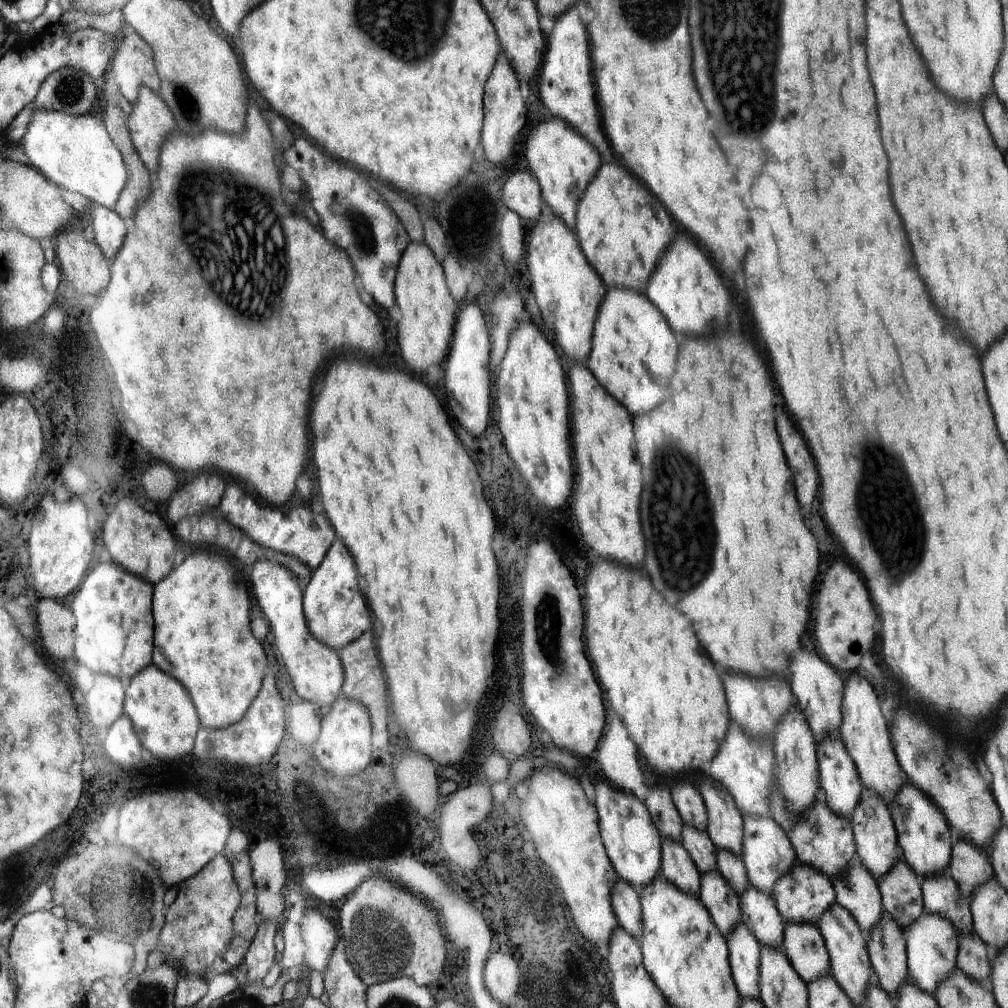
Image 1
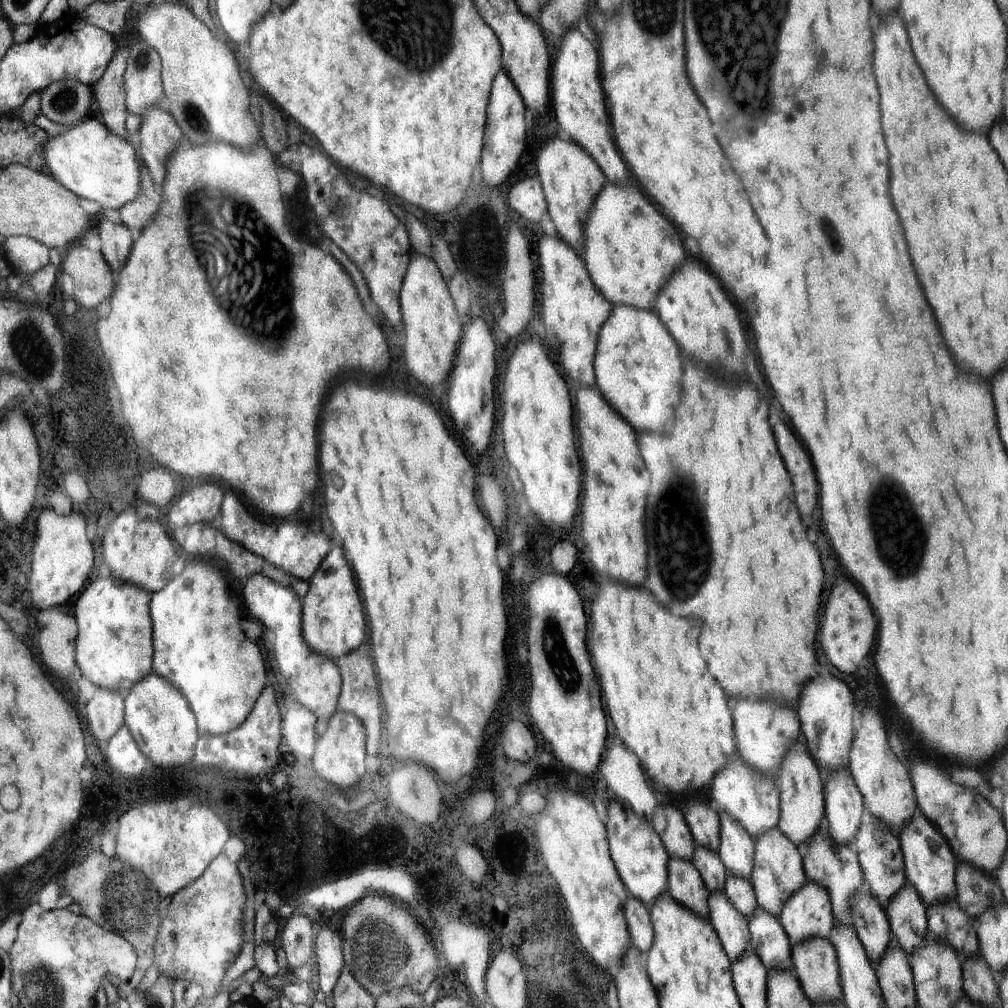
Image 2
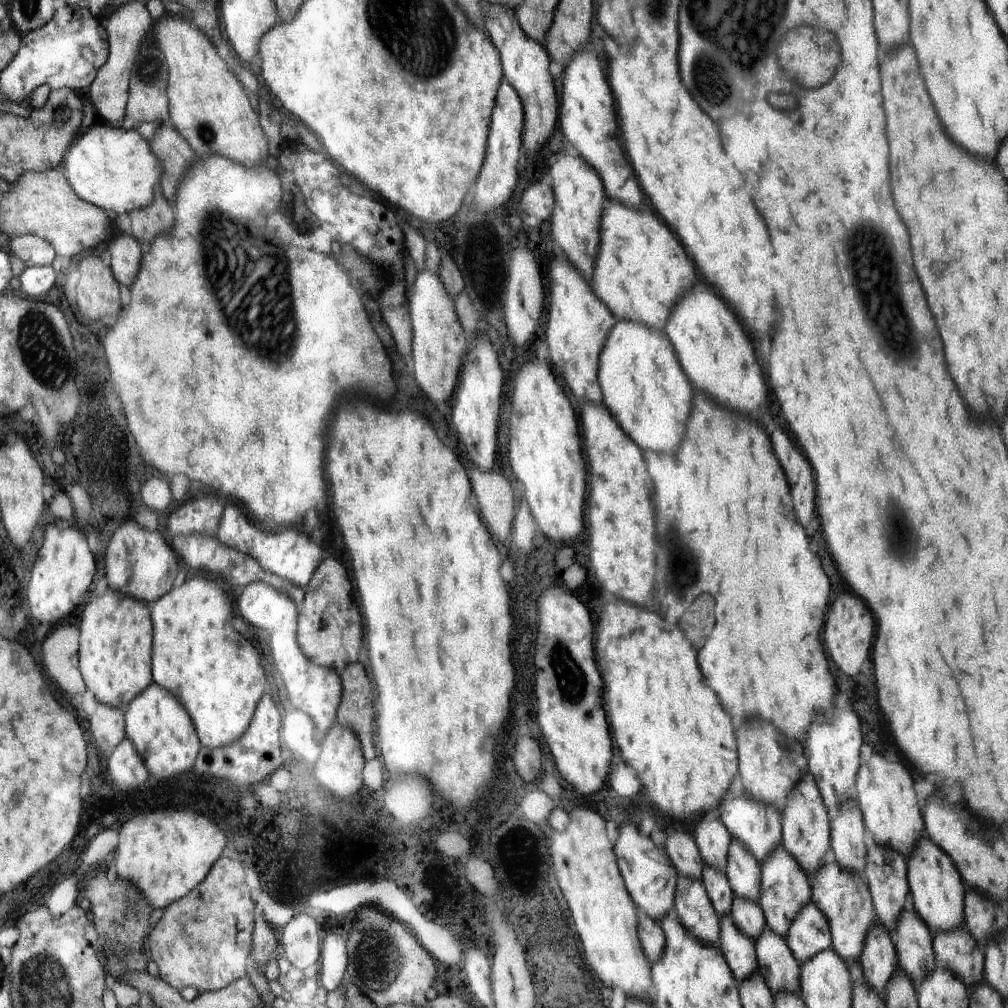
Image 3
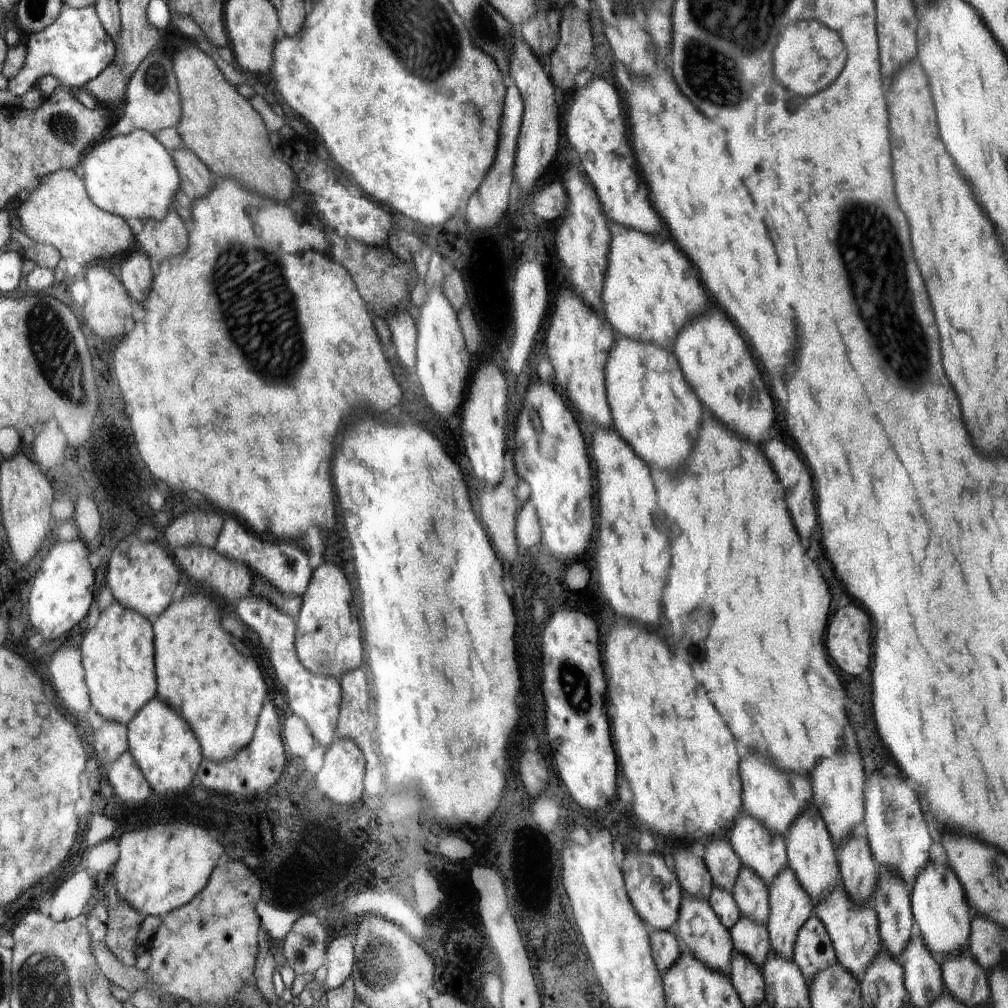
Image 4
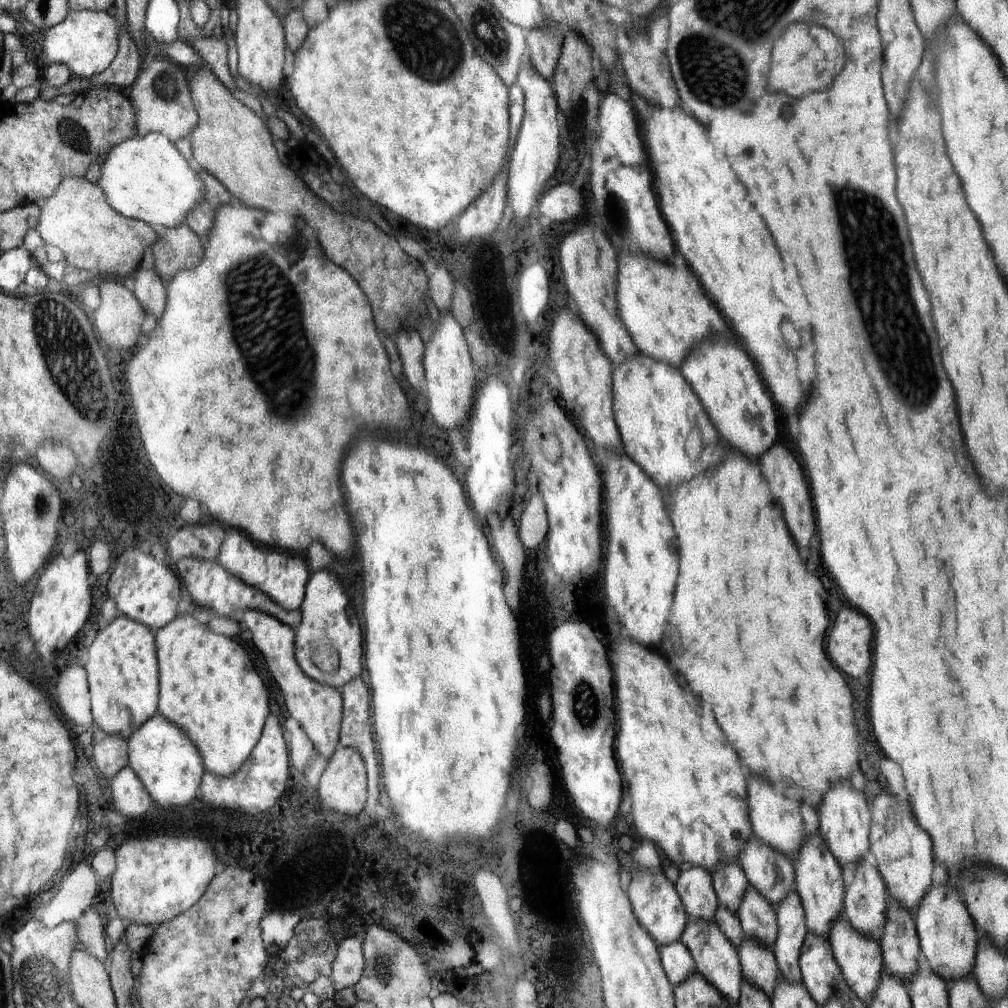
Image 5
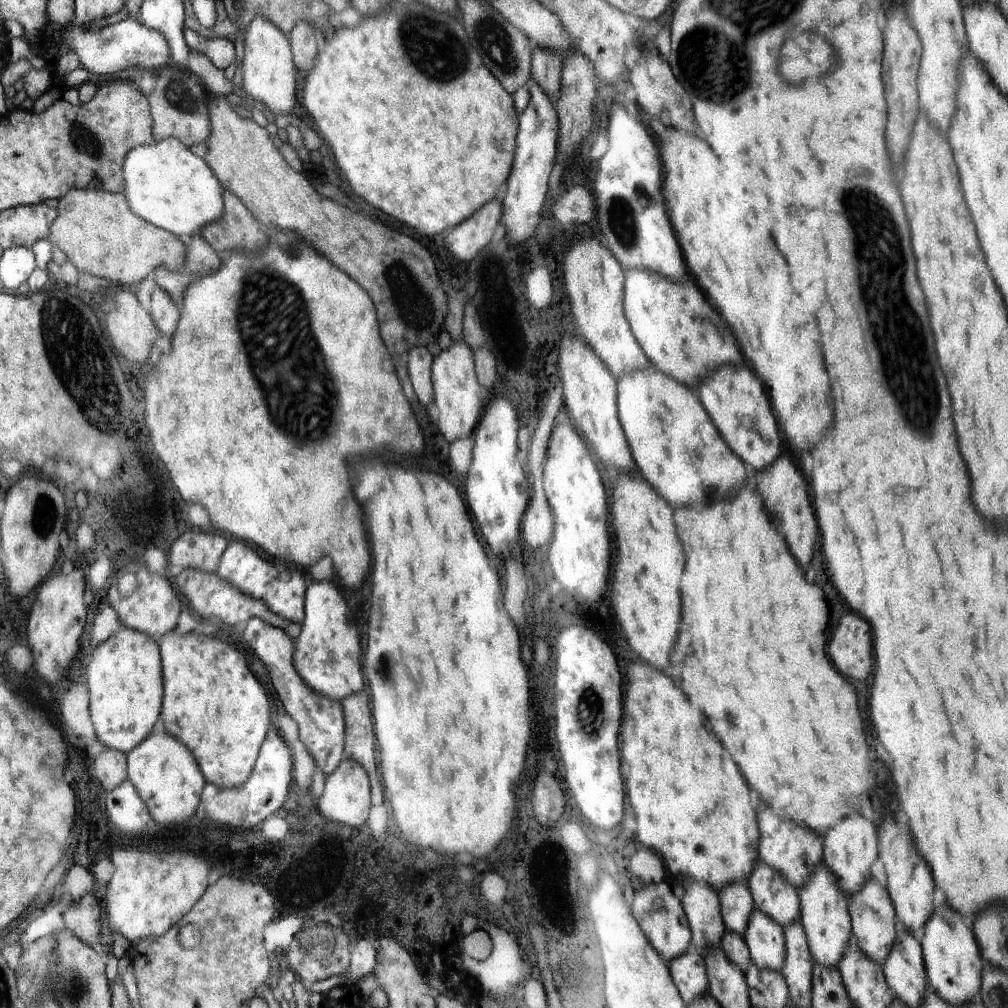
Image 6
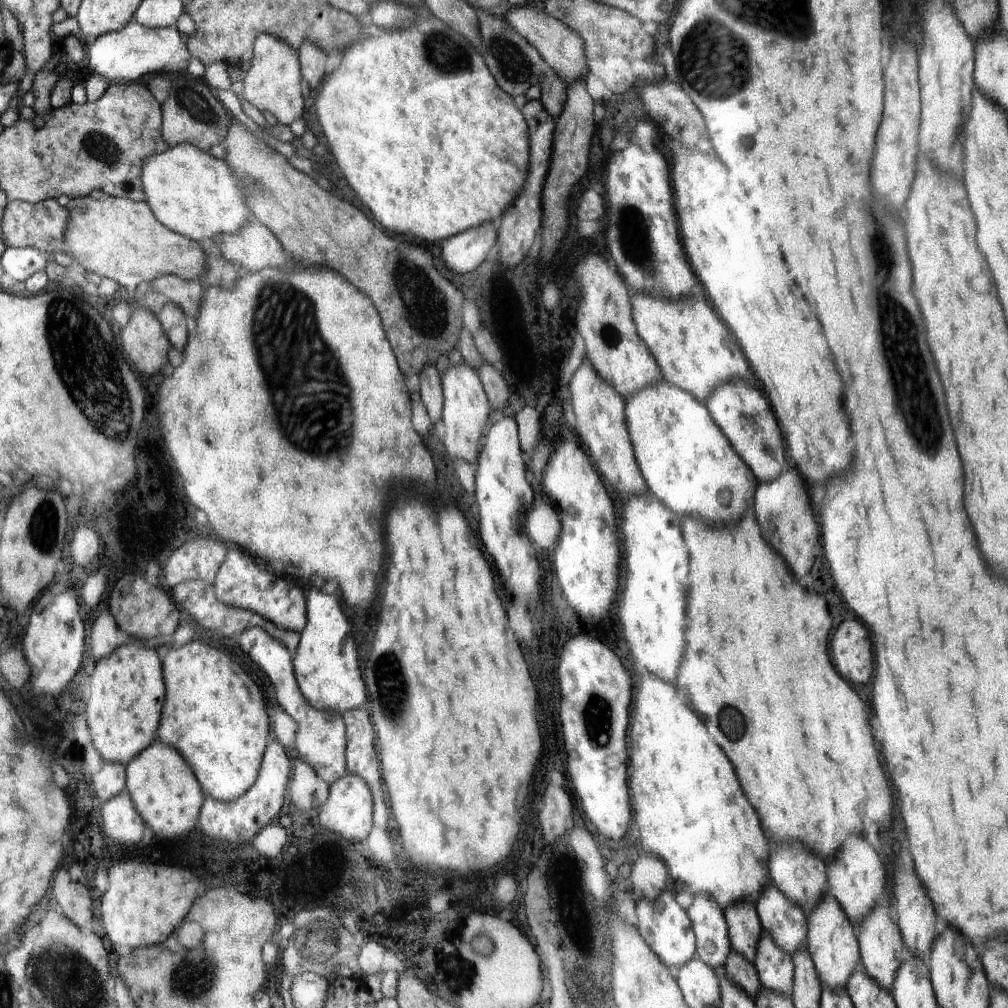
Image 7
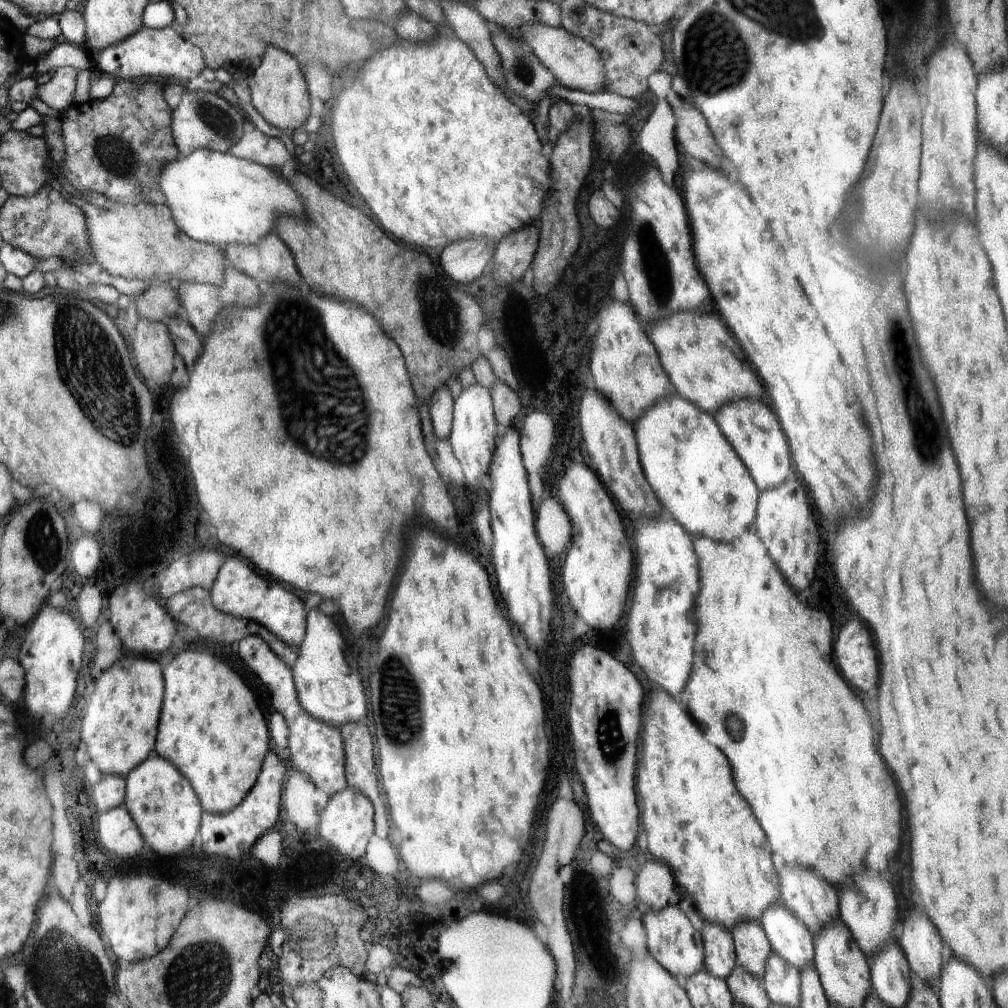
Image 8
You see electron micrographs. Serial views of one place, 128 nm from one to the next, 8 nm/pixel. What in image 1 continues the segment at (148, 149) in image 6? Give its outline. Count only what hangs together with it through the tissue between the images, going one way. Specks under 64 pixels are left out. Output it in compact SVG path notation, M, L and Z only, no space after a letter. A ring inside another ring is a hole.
M33 106L32 122L20 141L30 164L39 168L48 180L66 186L98 205L112 210L127 188L130 174L123 153L111 139L103 120L91 114L72 116L53 110L38 110Z

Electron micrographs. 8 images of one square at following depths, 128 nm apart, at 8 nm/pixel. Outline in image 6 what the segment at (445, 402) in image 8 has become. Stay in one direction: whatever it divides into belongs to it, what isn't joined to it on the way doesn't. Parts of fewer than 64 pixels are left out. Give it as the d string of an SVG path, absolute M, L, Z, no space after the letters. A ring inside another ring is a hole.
M411 347L407 352L407 372L420 405L433 409L431 367L433 356L426 347Z

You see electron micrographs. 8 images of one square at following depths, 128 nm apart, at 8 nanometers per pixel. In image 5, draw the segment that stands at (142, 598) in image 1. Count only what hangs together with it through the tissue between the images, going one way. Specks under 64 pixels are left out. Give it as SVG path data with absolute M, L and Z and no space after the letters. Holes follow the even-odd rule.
M120 614L105 628L98 630L88 648L88 684L92 696L94 724L108 735L128 739L142 724L156 714L158 703L158 672L154 634L148 626Z

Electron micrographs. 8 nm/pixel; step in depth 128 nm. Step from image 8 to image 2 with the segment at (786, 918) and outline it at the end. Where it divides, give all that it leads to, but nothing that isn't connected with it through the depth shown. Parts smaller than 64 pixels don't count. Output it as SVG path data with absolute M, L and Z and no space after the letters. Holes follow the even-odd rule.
M737 756L716 772L711 786L712 800L716 802L717 812L730 814L732 820L736 820L753 841L762 836L768 830L777 827L780 818L780 799L777 781L772 776L762 776L754 768L748 768L744 760Z

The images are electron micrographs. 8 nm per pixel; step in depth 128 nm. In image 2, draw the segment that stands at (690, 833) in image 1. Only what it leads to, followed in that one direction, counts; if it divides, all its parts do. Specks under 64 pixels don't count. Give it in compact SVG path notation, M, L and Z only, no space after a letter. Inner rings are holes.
M696 844L691 862L698 869L710 892L724 892L727 870L717 852Z

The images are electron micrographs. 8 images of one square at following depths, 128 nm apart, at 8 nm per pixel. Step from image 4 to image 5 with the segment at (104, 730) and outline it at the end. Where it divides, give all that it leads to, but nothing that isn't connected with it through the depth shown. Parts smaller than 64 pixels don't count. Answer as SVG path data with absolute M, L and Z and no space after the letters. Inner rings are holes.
M108 735L94 745L94 762L104 778L110 781L129 764L127 740L119 735Z

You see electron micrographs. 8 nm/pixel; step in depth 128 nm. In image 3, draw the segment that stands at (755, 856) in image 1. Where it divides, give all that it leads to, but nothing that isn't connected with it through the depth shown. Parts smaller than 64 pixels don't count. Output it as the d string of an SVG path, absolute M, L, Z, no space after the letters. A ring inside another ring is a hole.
M778 846L768 858L761 864L760 883L760 908L763 910L766 927L774 934L785 937L790 930L792 920L796 920L796 914L812 901L811 881L806 872L800 868L800 864Z

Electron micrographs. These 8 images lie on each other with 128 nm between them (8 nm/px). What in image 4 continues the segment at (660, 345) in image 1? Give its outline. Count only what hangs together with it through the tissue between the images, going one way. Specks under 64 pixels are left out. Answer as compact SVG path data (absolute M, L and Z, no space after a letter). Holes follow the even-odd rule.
M621 336L608 354L604 376L613 424L622 440L640 456L640 460L646 460L649 467L650 464L656 464L660 468L676 470L692 452L692 440L696 440L700 428L702 406L684 378L673 351L664 350L658 344L648 344Z

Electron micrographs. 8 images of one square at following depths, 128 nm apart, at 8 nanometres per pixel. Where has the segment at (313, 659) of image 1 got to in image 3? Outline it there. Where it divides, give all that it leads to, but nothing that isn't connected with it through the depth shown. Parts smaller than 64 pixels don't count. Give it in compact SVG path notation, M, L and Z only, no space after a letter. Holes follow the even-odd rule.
M256 581L239 590L238 594L240 594L238 596L238 610L244 616L244 620L250 622L252 626L256 626L256 630L263 630L270 634L269 644L272 656L274 656L278 672L288 688L290 704L296 710L304 712L314 723L317 736L323 737L336 723L337 710L343 692L341 675L330 668L312 664L300 652L296 640L299 611L276 588L272 588L270 584L265 582Z

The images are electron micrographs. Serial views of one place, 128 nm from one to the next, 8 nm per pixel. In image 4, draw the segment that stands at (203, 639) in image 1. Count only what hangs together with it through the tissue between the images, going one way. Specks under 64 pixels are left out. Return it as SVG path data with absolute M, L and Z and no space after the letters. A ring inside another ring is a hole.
M190 594L190 596L184 596L180 600L174 600L158 618L153 618L153 623L156 624L156 672L159 674L159 696L158 700L162 700L164 704L170 704L172 710L176 714L180 714L186 722L192 732L196 735L198 742L201 746L203 758L208 758L212 762L224 762L224 760L232 760L242 748L246 748L256 732L256 724L258 724L258 714L262 710L262 704L266 700L266 684L264 684L264 678L260 674L260 668L256 666L256 660L252 658L250 650L246 648L246 644L238 638L234 638L232 634L228 634L226 630L222 630L220 624L220 608L218 608L218 602L214 596L208 596L208 594Z

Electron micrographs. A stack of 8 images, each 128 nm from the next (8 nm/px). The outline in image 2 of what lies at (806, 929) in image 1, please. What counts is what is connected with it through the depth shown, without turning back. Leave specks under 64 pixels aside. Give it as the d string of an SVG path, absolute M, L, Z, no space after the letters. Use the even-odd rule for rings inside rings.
M815 938L792 948L795 976L812 1004L843 998L838 958L829 939Z

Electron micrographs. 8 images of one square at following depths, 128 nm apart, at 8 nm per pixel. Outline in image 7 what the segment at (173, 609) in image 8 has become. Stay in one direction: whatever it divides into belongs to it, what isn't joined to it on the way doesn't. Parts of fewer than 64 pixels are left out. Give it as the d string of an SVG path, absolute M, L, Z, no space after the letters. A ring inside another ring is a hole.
M196 580L194 582L185 581L174 586L174 589L169 592L174 602L180 606L180 610L183 609L187 613L191 613L200 626L203 626L207 630L215 630L218 635L232 636L232 634L236 634L236 632L242 633L248 628L260 626L265 632L268 632L268 635L280 640L283 646L290 652L290 655L294 655L298 649L300 633L282 629L276 624L273 624L270 620L267 620L266 617L258 615L255 611L220 603L215 598L212 584L202 582L202 580Z

